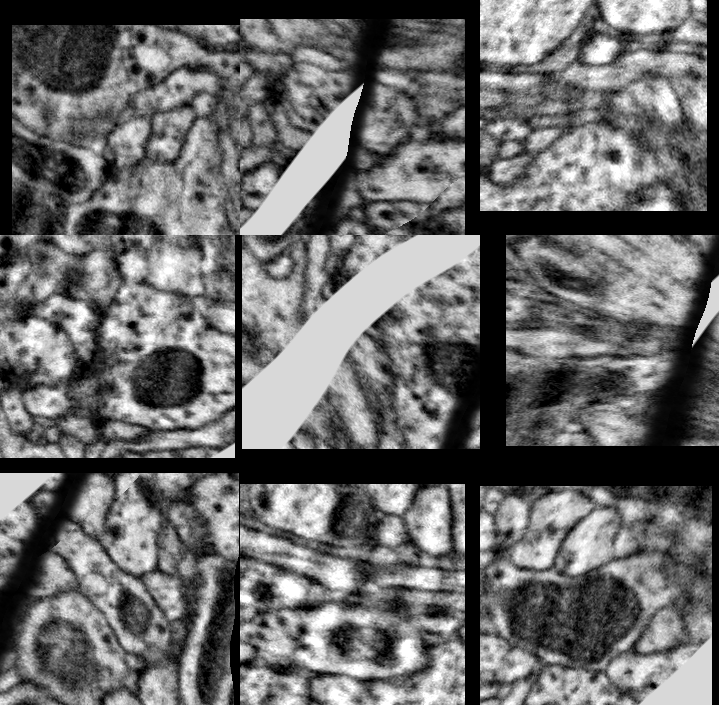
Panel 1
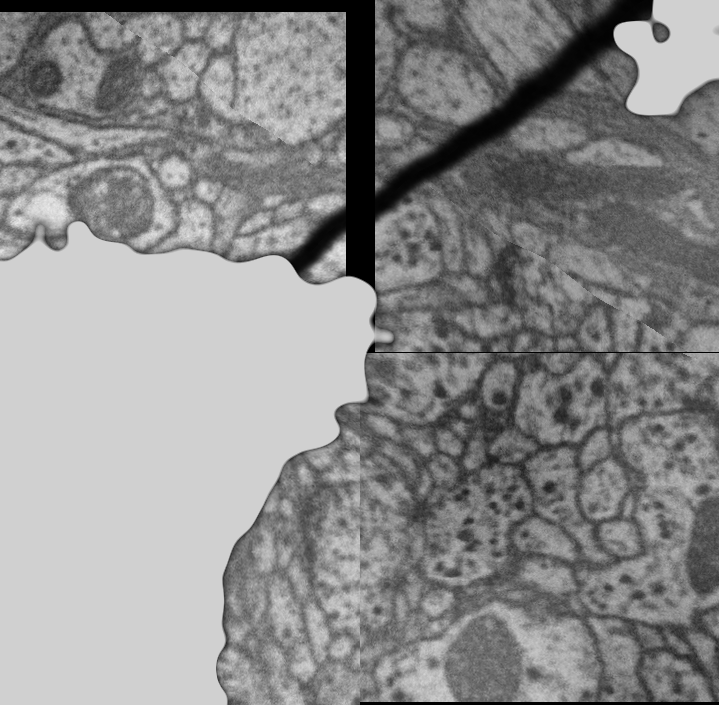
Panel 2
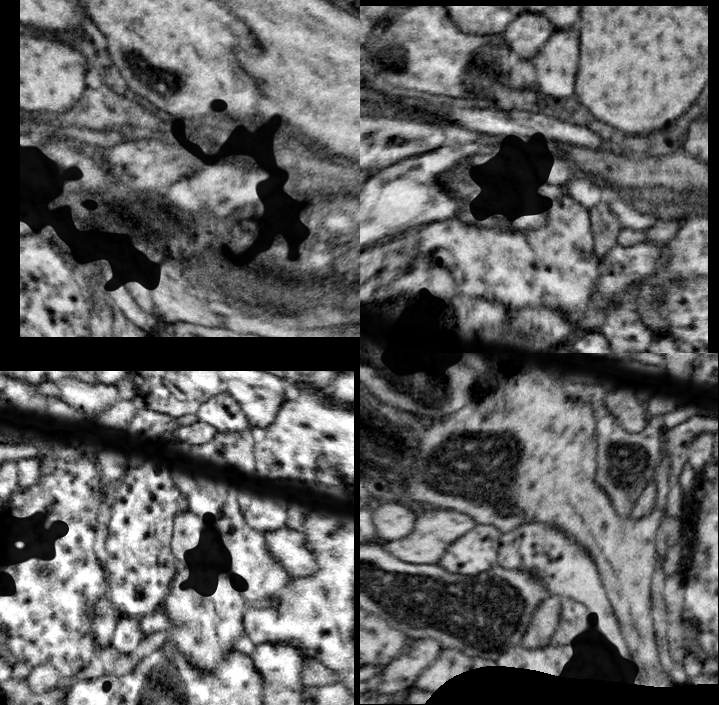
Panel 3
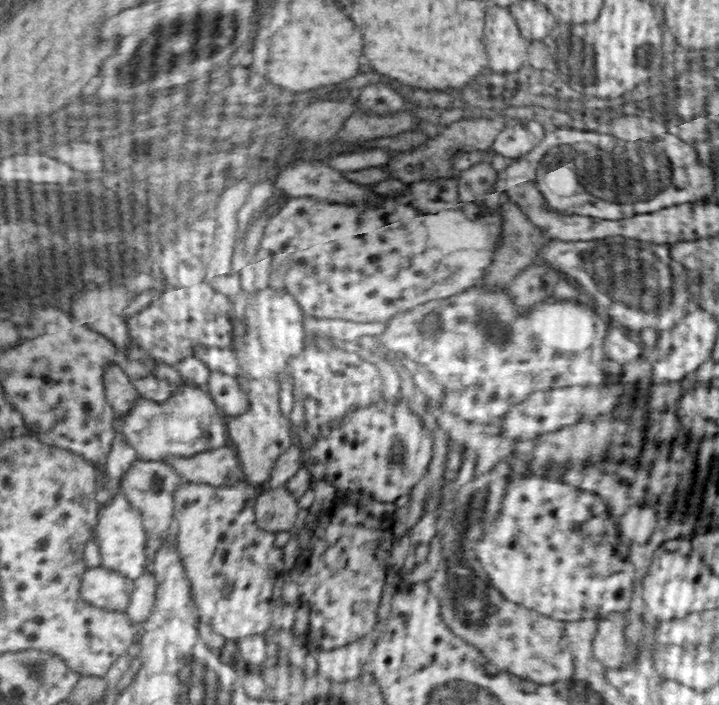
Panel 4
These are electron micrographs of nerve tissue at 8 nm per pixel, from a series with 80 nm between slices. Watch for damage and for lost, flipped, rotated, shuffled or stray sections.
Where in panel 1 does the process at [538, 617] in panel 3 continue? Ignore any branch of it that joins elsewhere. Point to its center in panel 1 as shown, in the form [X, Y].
[666, 631]

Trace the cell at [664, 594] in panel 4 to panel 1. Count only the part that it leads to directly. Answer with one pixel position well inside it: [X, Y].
[589, 543]

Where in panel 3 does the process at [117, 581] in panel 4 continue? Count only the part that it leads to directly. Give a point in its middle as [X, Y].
[290, 547]

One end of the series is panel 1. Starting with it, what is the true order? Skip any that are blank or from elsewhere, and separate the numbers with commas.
1, 3, 2, 4

